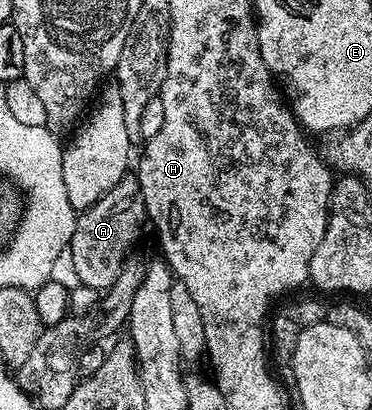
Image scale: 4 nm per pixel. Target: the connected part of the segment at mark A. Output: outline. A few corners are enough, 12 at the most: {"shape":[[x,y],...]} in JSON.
{"shape":[[127,175],[78,213],[80,285],[111,289],[148,218]]}

